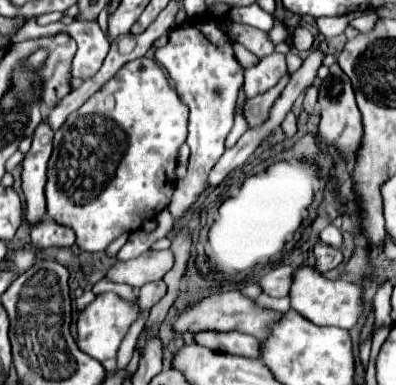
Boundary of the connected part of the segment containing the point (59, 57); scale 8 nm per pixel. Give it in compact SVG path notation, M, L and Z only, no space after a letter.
M59 32L55 36L31 38L31 48L35 46L49 48L49 58L41 68L43 78L43 102L53 108L65 94L71 92L71 60L75 56L77 44L67 32Z

